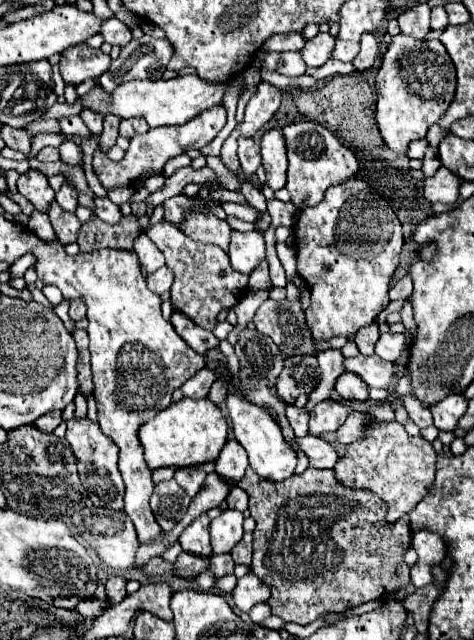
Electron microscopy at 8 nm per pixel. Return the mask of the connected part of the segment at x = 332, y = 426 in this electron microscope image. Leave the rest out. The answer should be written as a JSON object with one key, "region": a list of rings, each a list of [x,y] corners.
{"region":[[[318,402],[310,414],[310,434],[322,436],[328,432],[336,432],[344,424],[348,414],[350,408],[338,402]]]}

